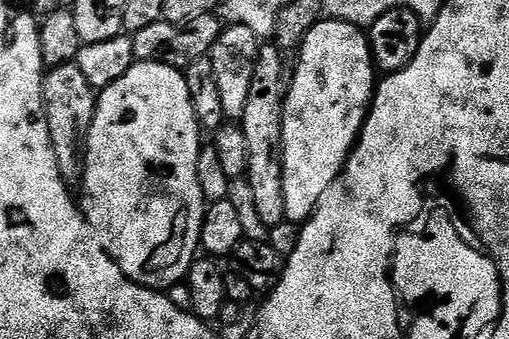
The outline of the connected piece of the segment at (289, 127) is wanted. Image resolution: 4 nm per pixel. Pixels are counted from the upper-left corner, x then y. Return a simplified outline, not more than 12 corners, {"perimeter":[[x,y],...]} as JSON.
{"perimeter":[[327,17],[282,103],[284,208],[328,192],[376,89],[369,37]]}

